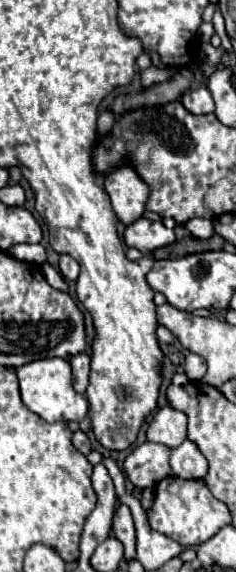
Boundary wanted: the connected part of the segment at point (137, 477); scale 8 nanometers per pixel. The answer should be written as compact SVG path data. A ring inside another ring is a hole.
M145 441L143 445L135 447L133 453L125 459L123 471L135 487L155 487L161 479L171 475L169 457L171 447Z

